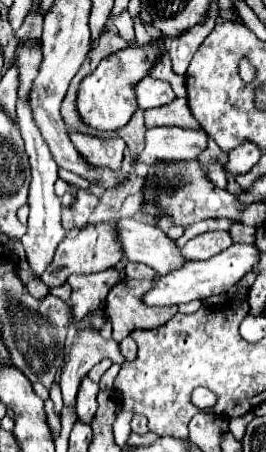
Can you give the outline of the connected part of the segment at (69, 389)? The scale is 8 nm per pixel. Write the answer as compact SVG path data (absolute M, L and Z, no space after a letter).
M82 333L74 337L68 363L64 365L64 371L60 375L64 405L76 403L80 379L88 375L88 371L102 359L112 359L112 362L118 365L124 362L116 341L104 339L102 335L94 335L94 333Z

